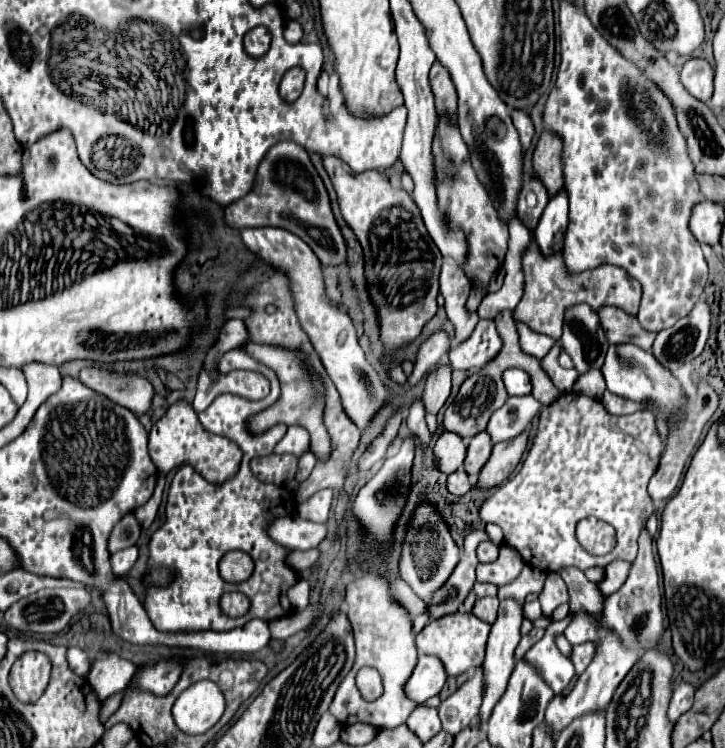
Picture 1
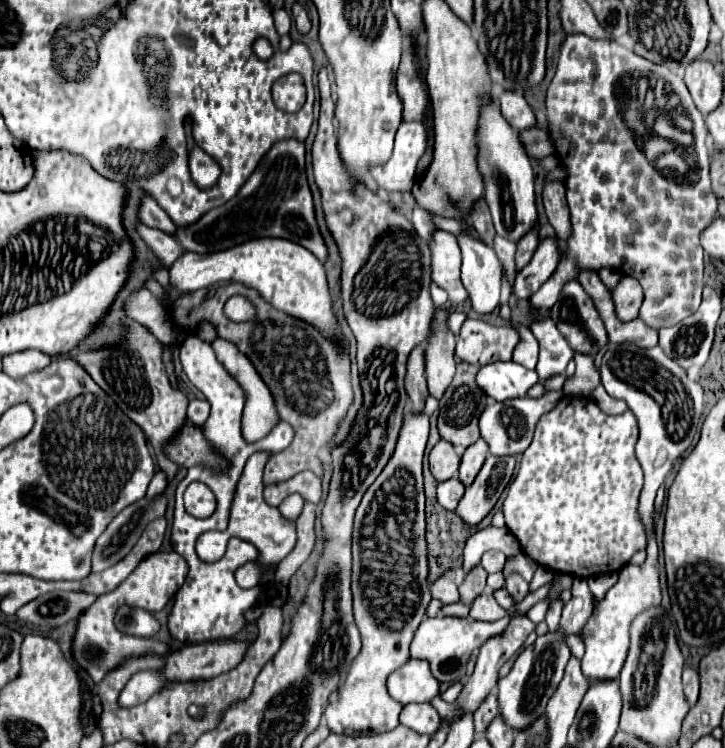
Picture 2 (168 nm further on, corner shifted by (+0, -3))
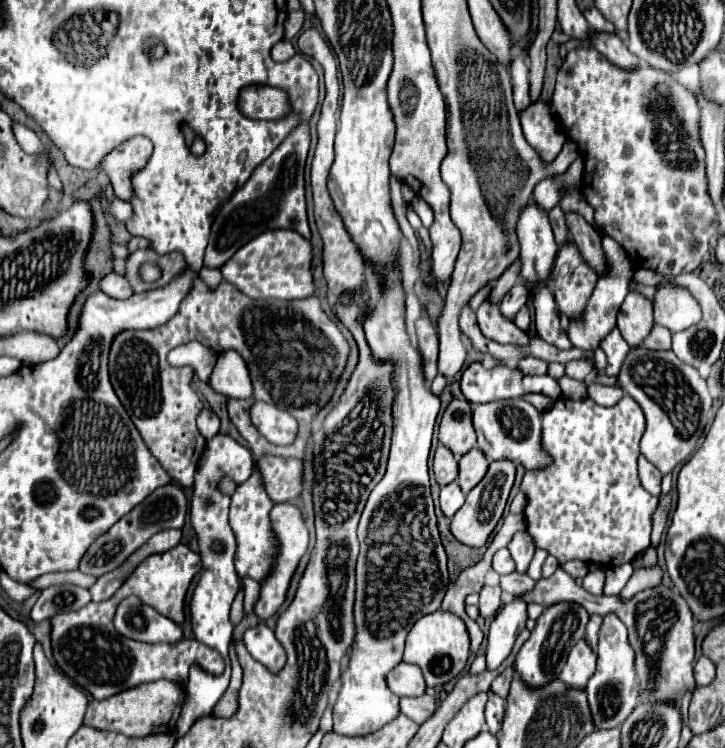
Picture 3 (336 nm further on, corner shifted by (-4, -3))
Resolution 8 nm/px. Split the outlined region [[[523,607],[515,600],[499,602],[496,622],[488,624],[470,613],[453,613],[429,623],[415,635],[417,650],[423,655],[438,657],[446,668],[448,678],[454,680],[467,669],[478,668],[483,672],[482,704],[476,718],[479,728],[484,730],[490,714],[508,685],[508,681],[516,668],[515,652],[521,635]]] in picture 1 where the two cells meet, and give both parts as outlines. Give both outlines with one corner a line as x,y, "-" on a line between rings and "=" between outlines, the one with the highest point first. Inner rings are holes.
515,600
499,602
496,622
491,624
485,658
480,668
480,671
483,672
483,692
482,704
479,706
476,720
481,730
484,730
485,726
487,726
490,714
493,712
498,701
501,701
502,694
504,694
508,681
516,668
515,652
521,639
520,624
522,624
523,620
522,608
=
453,613
429,623
415,635
417,650
423,655
438,657
446,668
448,678
454,680
467,669
481,668
491,631
491,624
481,621
470,613

